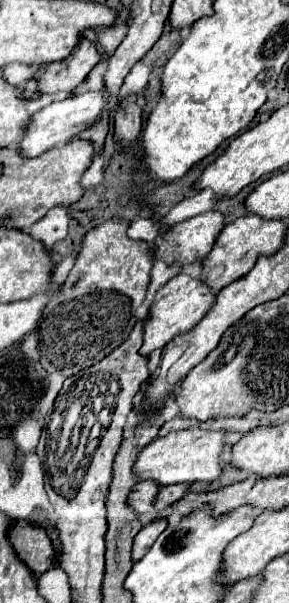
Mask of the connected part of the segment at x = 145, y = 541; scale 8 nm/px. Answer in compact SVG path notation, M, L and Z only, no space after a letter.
M155 519L155 521L151 521L151 523L147 523L141 531L139 531L139 535L135 537L135 541L133 541L133 561L139 561L147 551L149 551L149 547L155 543L155 539L165 531L165 527L167 527L167 521L165 519Z

